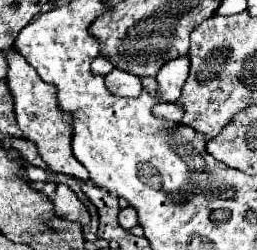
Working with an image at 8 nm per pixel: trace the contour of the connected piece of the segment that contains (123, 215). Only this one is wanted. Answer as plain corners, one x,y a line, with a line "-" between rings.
133,206
121,208
117,220
119,220
119,226
123,226
125,230
131,230
133,226
137,226
137,212
135,212
135,208

